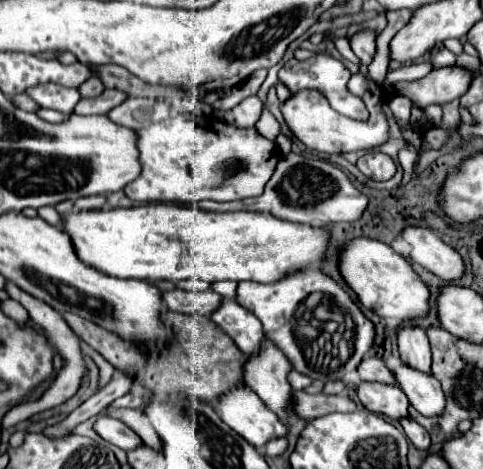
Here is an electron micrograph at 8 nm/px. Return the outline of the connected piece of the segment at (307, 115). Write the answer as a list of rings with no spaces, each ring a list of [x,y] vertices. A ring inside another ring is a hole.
[[[362,73],[352,75],[348,81],[348,91],[354,95],[360,95],[360,99],[366,103],[370,111],[370,119],[366,123],[352,121],[338,111],[334,111],[328,103],[328,99],[318,91],[318,89],[302,89],[292,93],[284,103],[282,103],[282,115],[296,139],[300,139],[308,149],[322,151],[322,153],[348,153],[348,151],[360,151],[360,149],[372,149],[376,145],[382,145],[388,139],[388,121],[382,113],[382,103],[384,103],[384,91],[376,83],[368,83]]]

